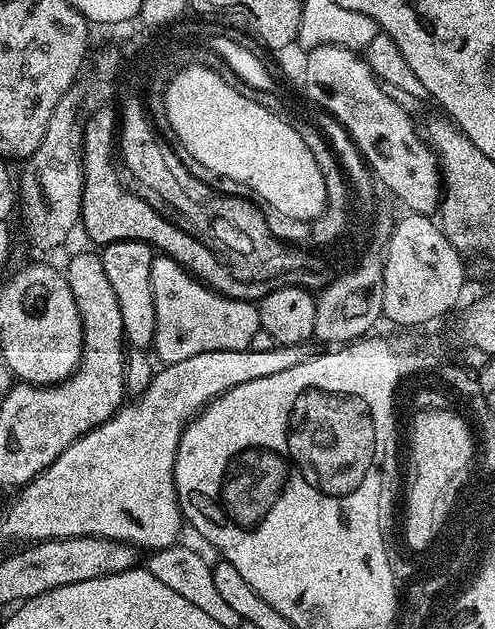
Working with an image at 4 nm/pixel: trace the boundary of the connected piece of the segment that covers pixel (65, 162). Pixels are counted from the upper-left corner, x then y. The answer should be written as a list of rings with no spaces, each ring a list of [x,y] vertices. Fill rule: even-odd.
[[[67,93],[52,109],[52,118],[48,121],[48,130],[44,132],[44,141],[40,141],[40,149],[25,160],[20,175],[20,207],[26,210],[26,231],[30,239],[42,251],[50,251],[58,247],[70,234],[80,227],[82,217],[82,123],[80,122],[80,103]]]

